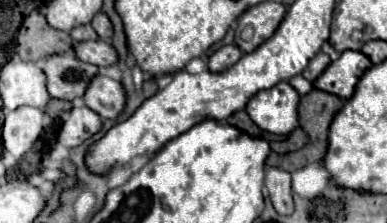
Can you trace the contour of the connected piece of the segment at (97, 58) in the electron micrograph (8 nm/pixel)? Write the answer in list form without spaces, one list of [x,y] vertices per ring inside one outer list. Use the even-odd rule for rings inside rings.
[[[102,39],[96,41],[82,41],[82,43],[72,43],[72,53],[84,61],[84,63],[92,63],[96,67],[110,67],[118,61],[118,55],[114,51],[114,47]]]

